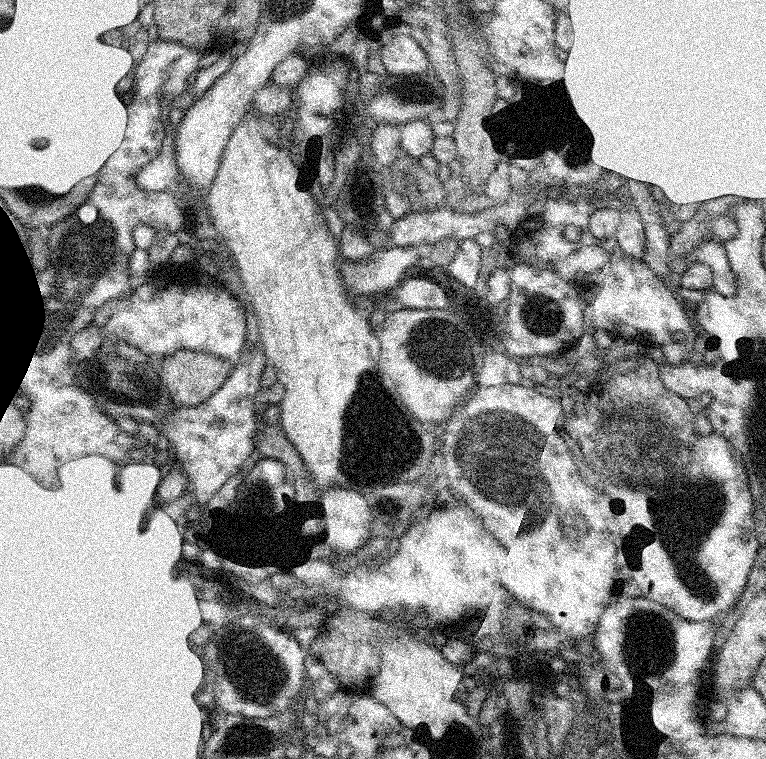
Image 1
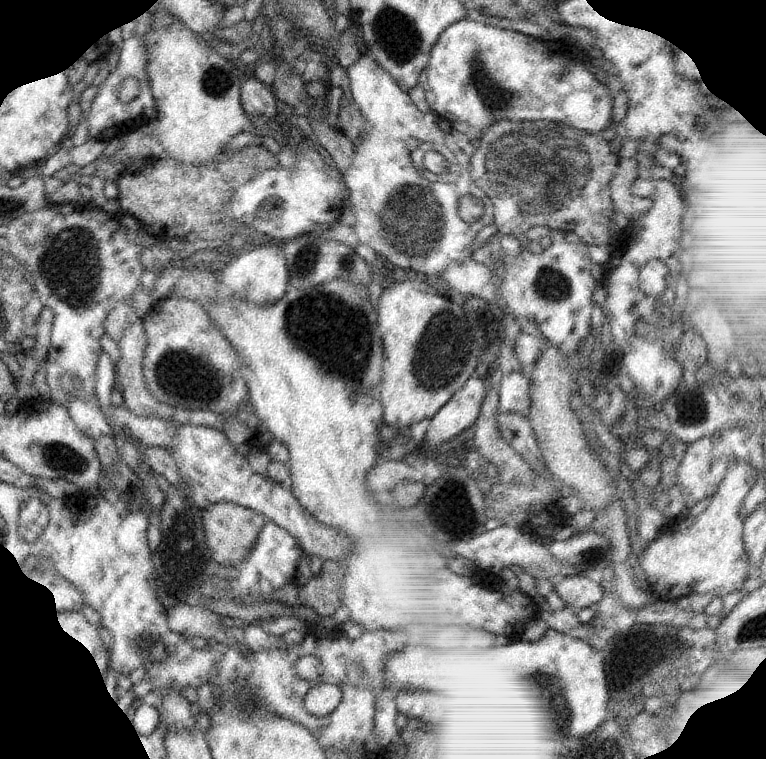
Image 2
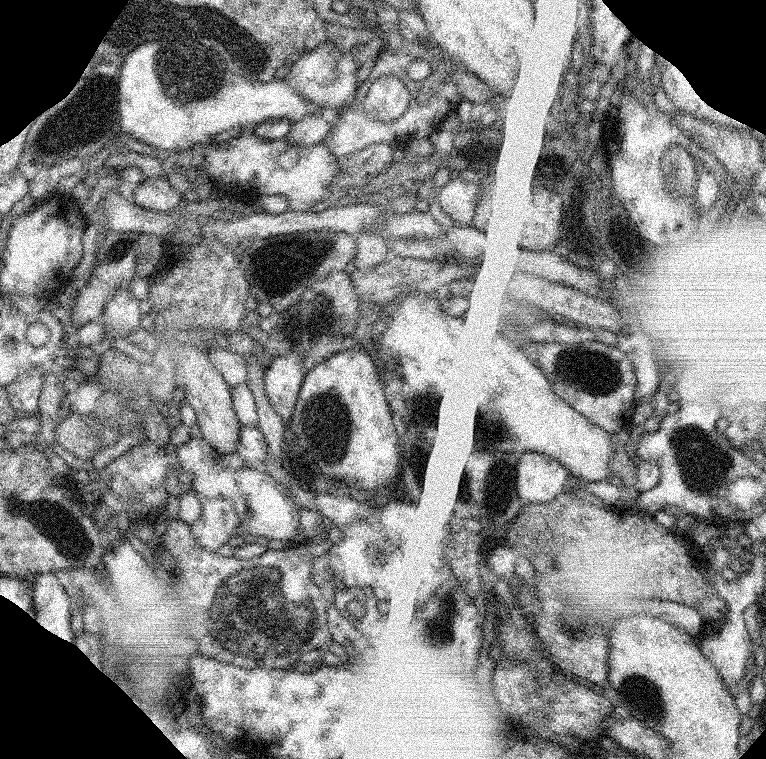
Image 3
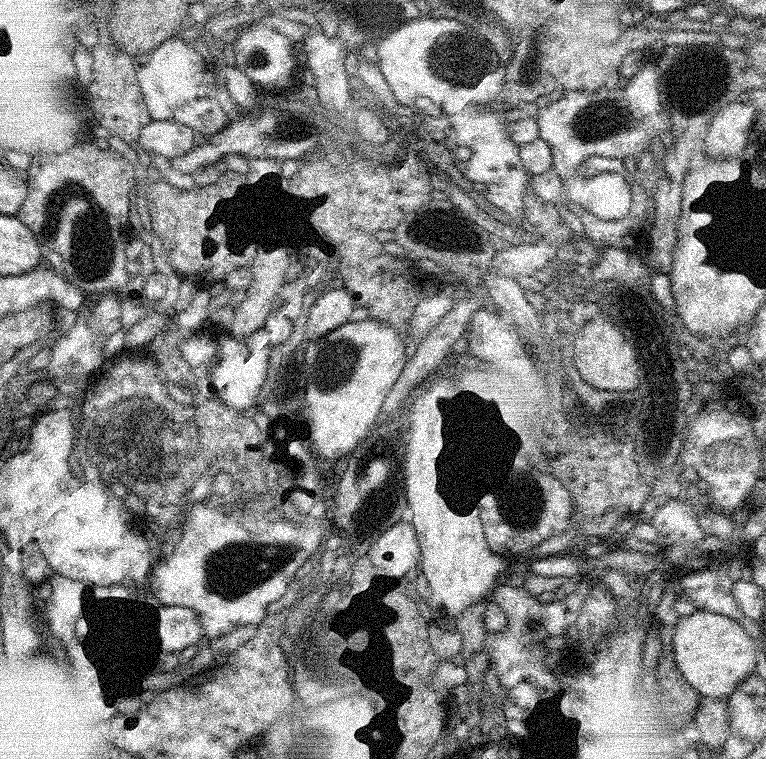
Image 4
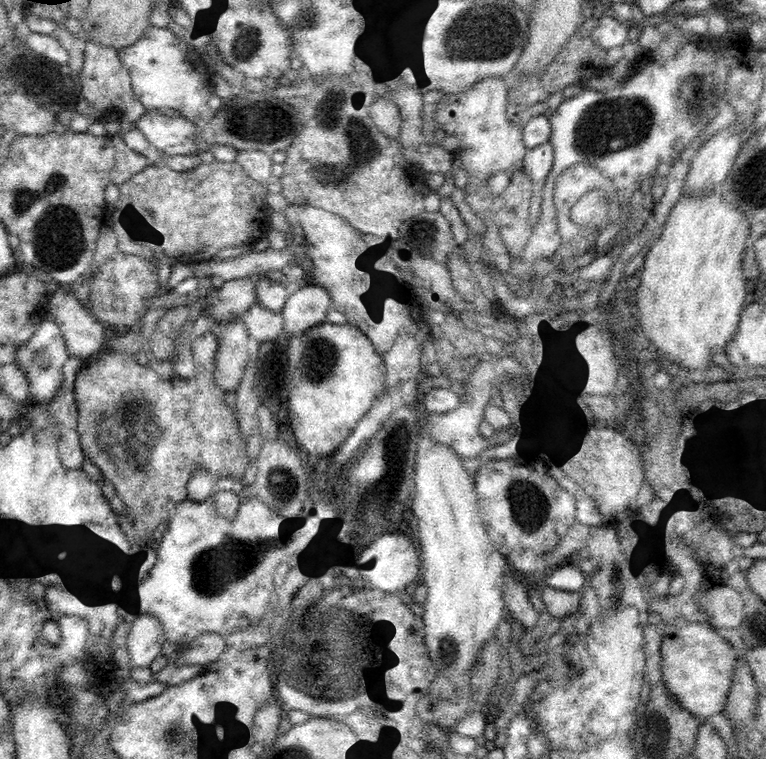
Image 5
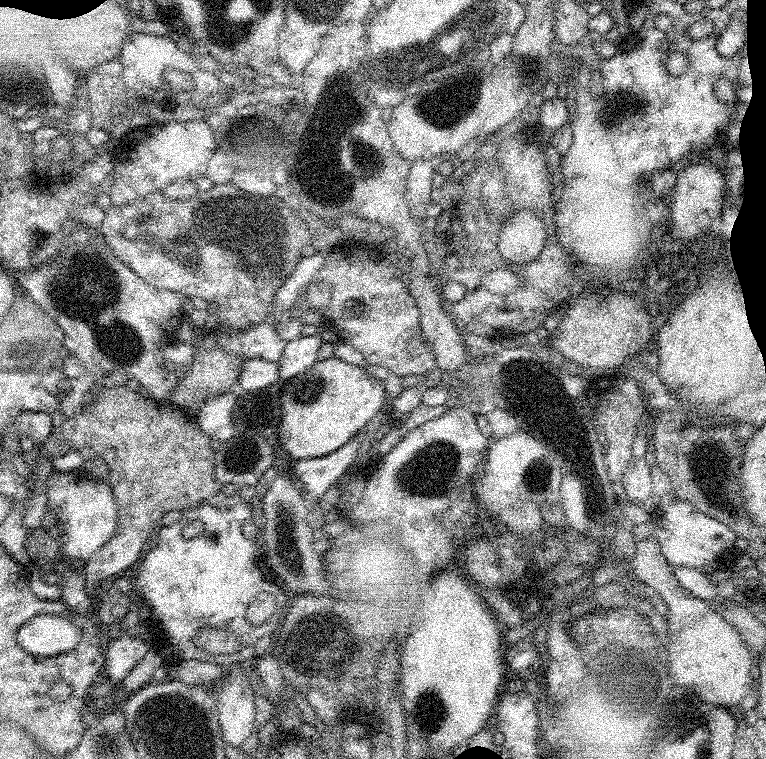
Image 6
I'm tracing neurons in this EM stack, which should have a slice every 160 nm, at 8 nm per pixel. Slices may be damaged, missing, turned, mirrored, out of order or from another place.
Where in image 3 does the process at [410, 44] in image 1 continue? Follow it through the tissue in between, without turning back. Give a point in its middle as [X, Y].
[156, 194]

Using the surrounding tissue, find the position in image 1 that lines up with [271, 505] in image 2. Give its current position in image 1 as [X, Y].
[245, 361]

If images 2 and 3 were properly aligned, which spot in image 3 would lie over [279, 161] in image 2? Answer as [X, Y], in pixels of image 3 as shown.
[538, 590]

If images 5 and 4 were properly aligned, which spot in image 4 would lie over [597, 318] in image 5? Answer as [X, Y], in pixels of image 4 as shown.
[626, 306]

